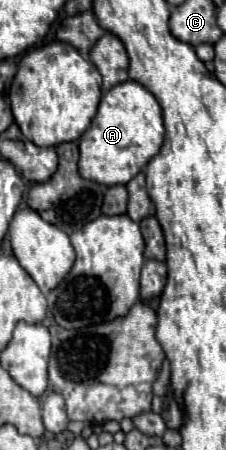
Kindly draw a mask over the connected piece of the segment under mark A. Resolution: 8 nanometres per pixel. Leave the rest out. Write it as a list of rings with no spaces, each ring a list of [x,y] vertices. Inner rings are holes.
[[[136,81],[112,87],[100,101],[92,125],[80,137],[80,175],[100,185],[126,185],[160,151],[164,123],[158,101]]]

